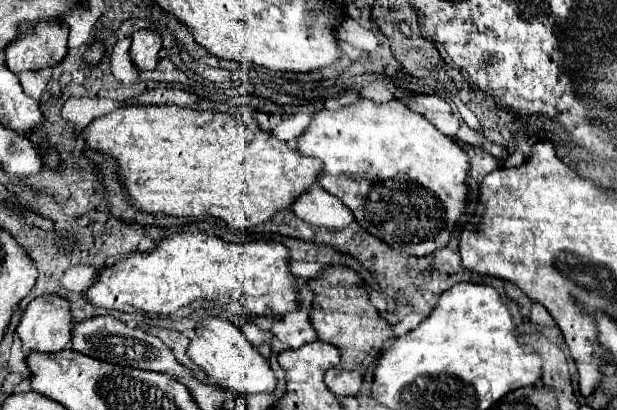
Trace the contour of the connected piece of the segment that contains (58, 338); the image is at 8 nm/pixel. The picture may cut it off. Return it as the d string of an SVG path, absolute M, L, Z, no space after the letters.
M52 295L28 303L16 333L22 341L22 353L28 357L28 351L58 353L66 349L70 343L70 329L70 303L60 295Z

